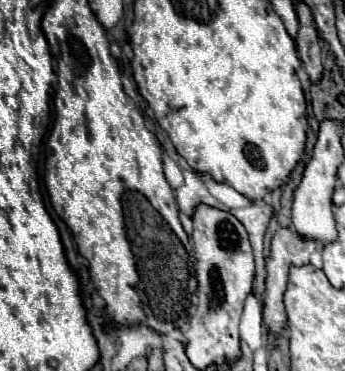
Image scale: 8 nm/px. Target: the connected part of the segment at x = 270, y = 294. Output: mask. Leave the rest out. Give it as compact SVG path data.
M279 229L277 235L271 241L271 259L267 261L267 283L265 283L265 307L263 307L263 319L269 327L271 333L279 335L283 331L283 327L287 325L287 313L283 307L283 293L287 289L287 275L289 275L289 267L291 265L307 265L311 264L317 269L322 269L323 262L320 254L319 245L315 245L313 241L305 241L301 239L293 229Z

